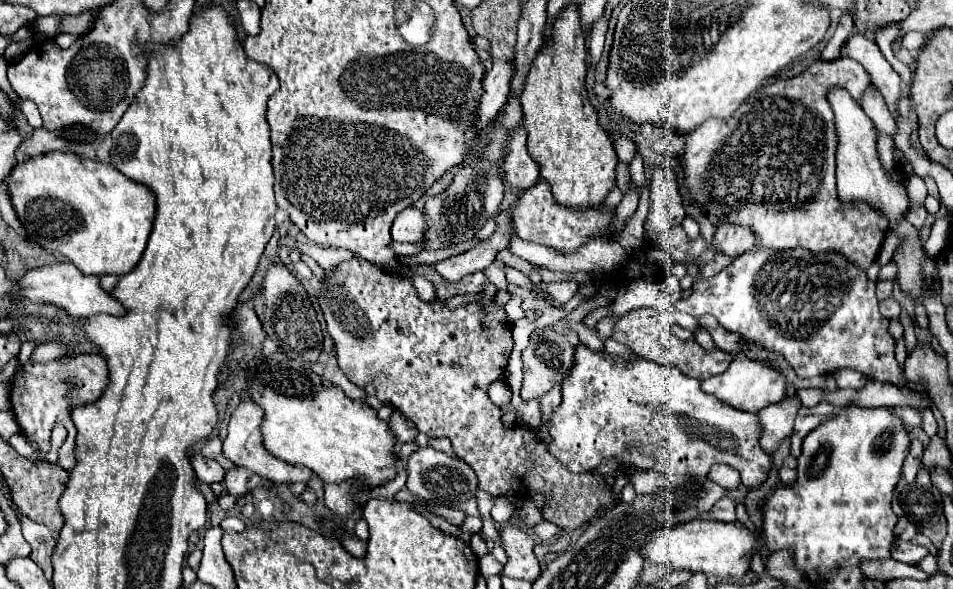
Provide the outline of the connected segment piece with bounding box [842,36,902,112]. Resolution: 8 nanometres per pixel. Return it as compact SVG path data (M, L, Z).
M856 36L848 40L848 50L842 50L842 56L858 60L872 76L872 84L882 92L890 112L896 112L896 102L902 92L902 80L898 72L888 64L880 48L866 36Z

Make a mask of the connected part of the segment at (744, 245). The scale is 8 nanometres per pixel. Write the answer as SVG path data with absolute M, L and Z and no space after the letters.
M736 224L718 226L718 232L714 236L716 250L728 256L740 256L744 250L752 250L754 242L756 242L756 234L750 228Z

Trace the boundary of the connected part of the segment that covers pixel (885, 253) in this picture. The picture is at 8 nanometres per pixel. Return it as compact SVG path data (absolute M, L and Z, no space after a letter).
M888 233L885 236L885 239L883 241L883 244L880 248L880 252L878 254L878 261L881 267L886 265L889 260L891 260L891 257L896 250L896 248L900 244L900 239L896 235L896 233Z

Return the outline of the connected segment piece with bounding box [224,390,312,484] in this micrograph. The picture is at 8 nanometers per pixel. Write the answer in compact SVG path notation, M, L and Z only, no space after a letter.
M244 390L240 394L240 404L236 406L236 410L230 416L230 424L228 424L228 436L224 440L224 456L228 460L232 460L236 466L246 466L252 472L274 480L276 484L284 484L284 482L298 482L298 480L310 480L312 472L304 466L290 466L288 462L280 462L276 460L276 456L268 454L268 450L264 448L264 440L260 434L260 422L264 418L264 410L260 410L260 406L256 406L256 402L252 402L252 396Z

